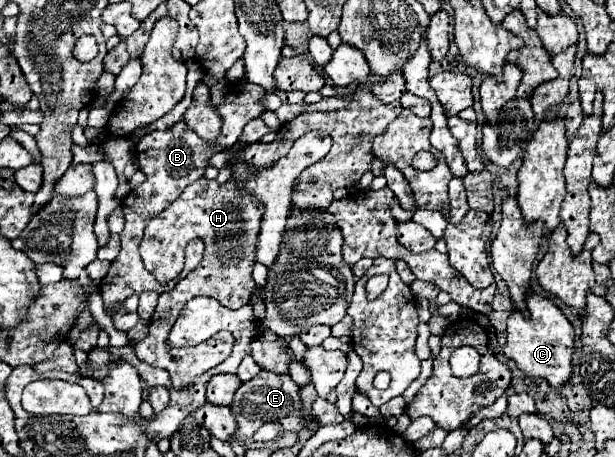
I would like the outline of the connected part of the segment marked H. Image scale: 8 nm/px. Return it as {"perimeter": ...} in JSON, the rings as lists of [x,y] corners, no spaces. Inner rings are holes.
{"perimeter":[[[200,177],[198,181],[190,183],[176,201],[172,201],[162,213],[160,221],[156,225],[172,225],[172,229],[164,229],[164,233],[188,233],[192,237],[204,239],[204,259],[202,263],[186,277],[182,279],[172,291],[162,293],[158,299],[158,307],[150,319],[150,333],[146,339],[128,345],[134,349],[136,357],[140,361],[166,369],[172,377],[172,385],[178,389],[180,385],[192,381],[194,377],[200,377],[208,369],[220,365],[226,361],[232,353],[232,349],[178,349],[168,345],[168,335],[172,325],[176,323],[176,317],[180,315],[182,307],[198,297],[212,297],[218,299],[220,305],[228,309],[240,309],[246,305],[256,289],[256,283],[252,279],[252,265],[256,263],[256,239],[260,233],[260,221],[264,215],[264,205],[256,201],[252,195],[244,191],[236,179],[228,179],[224,185],[220,185],[216,179]],[[164,217],[172,217],[172,221],[164,221]]]}

